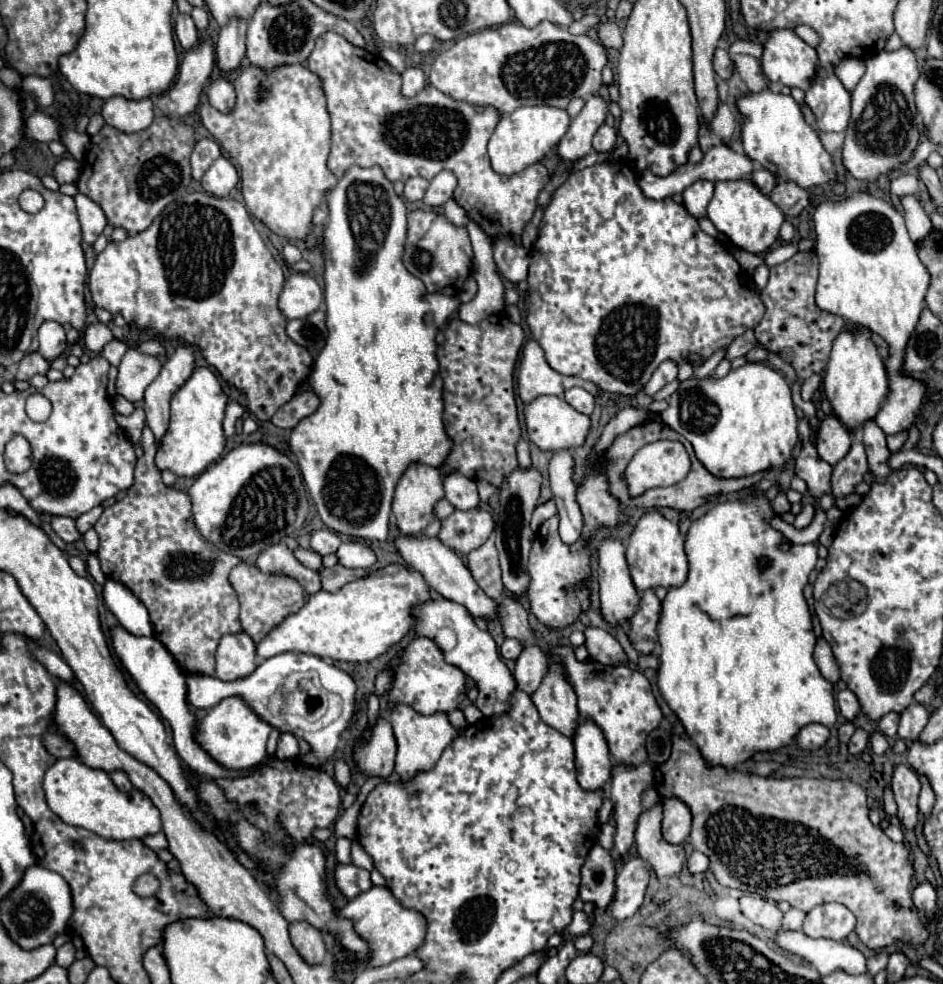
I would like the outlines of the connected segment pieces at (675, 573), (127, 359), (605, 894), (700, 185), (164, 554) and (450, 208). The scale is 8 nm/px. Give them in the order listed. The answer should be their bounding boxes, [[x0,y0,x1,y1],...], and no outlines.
[[626,513,688,591],[116,349,162,403],[580,843,616,909],[684,181,714,219],[94,427,242,675],[444,199,469,226]]

